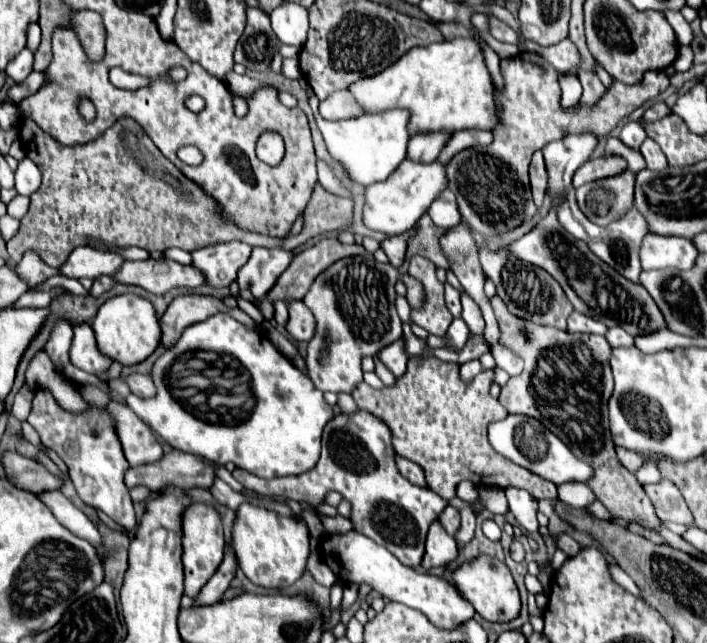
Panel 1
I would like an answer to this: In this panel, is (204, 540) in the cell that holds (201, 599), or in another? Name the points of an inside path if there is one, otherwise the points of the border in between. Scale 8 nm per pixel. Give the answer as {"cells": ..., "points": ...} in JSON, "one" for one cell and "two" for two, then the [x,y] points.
{"cells":"two","points":[[194,598],[200,593],[206,582],[214,576],[227,551]]}

